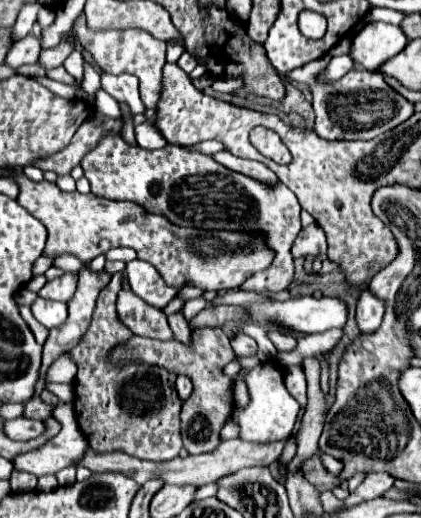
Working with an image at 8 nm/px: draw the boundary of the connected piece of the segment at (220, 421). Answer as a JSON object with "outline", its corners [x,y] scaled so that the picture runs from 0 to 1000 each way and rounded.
{"outline":[[[470,633],[456,637],[456,660],[437,668],[423,656],[385,660],[385,656],[356,656],[356,653],[314,653],[304,664],[276,672],[266,680],[271,699],[295,699],[295,695],[323,695],[342,703],[366,703],[366,707],[390,707],[394,714],[413,722],[442,722],[461,753],[451,768],[432,780],[432,849],[437,865],[451,876],[480,876],[499,873],[523,857],[523,826],[546,803],[546,764],[542,764],[542,745],[551,730],[527,722],[527,707],[542,703],[556,691],[556,676],[546,668],[542,645],[532,645],[527,633]]]}

